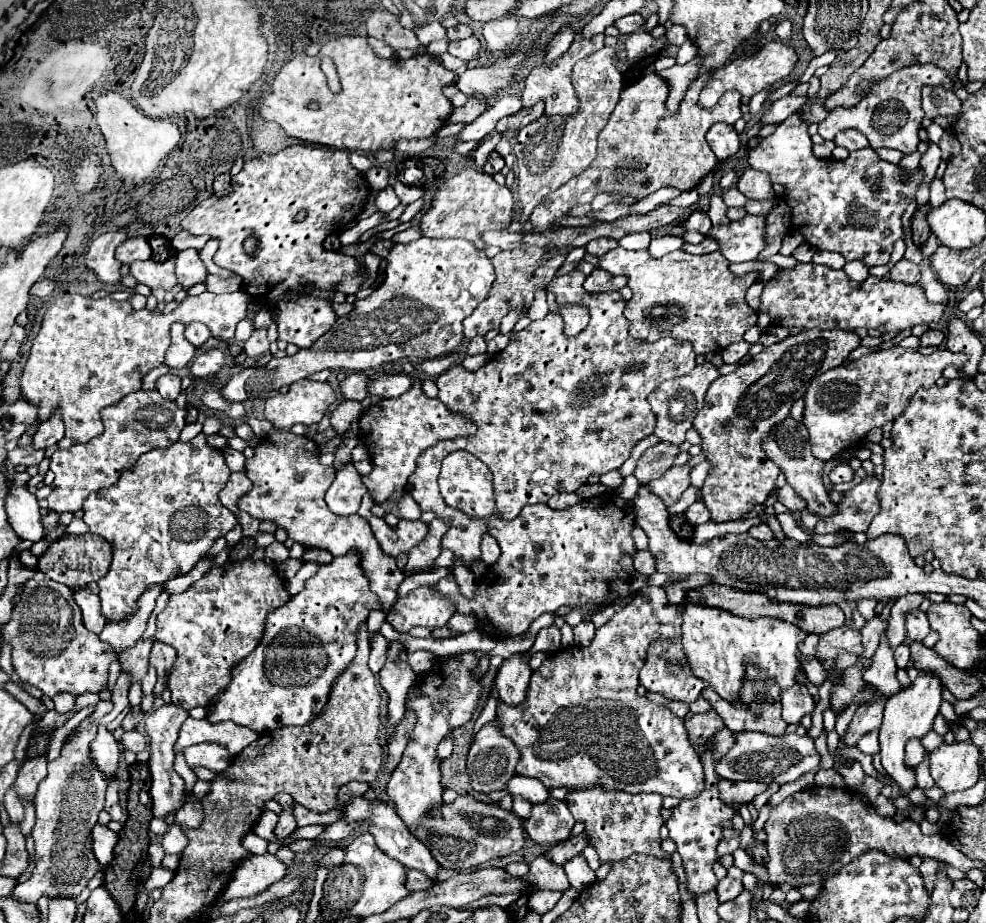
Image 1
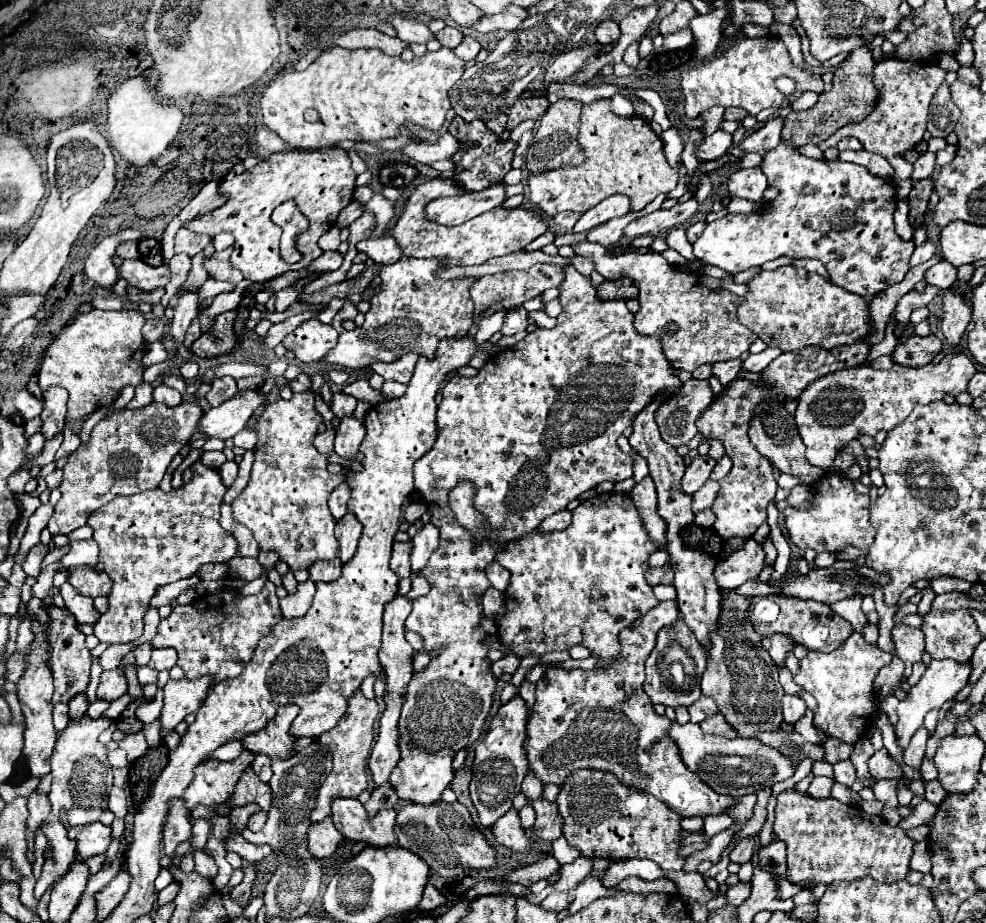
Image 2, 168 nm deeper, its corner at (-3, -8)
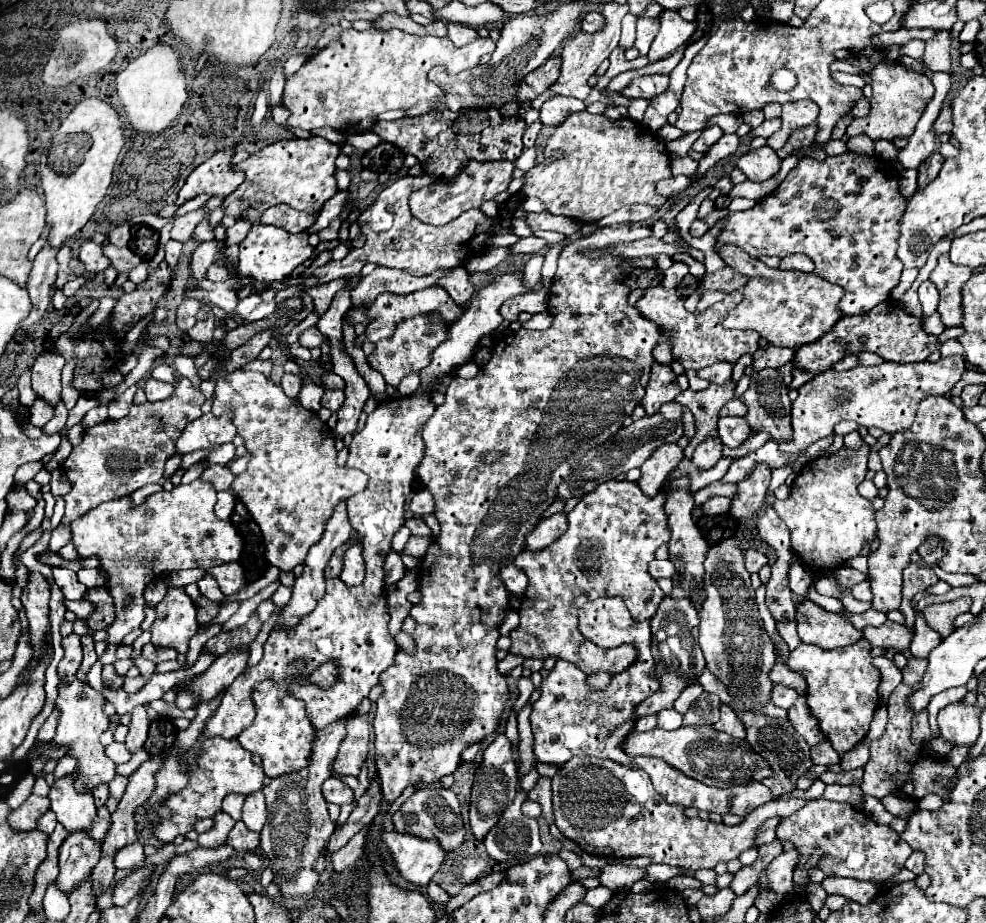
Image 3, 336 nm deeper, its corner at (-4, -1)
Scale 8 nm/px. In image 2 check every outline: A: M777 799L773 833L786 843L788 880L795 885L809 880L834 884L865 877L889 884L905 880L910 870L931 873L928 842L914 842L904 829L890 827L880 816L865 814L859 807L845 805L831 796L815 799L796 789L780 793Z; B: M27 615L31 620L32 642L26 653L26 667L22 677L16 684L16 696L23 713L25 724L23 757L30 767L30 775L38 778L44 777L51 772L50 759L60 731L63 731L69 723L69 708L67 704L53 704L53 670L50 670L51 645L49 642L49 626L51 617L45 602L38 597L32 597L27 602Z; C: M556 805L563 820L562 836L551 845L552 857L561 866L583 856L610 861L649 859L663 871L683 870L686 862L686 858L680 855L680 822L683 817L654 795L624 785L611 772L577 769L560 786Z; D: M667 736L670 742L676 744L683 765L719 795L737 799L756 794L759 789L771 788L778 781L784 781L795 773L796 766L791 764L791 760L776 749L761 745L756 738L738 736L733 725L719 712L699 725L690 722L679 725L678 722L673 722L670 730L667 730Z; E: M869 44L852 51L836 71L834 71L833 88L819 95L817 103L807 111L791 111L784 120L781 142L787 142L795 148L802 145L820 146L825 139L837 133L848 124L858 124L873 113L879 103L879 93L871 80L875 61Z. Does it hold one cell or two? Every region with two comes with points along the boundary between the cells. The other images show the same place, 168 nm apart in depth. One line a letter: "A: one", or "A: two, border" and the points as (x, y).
A: two, border (914, 842), (908, 863), (910, 869)
B: two, border (53, 704), (52, 723), (58, 732)
C: two, border (562, 835), (578, 850), (580, 855)
D: two, border (699, 724), (703, 732), (726, 737), (739, 736)
E: one

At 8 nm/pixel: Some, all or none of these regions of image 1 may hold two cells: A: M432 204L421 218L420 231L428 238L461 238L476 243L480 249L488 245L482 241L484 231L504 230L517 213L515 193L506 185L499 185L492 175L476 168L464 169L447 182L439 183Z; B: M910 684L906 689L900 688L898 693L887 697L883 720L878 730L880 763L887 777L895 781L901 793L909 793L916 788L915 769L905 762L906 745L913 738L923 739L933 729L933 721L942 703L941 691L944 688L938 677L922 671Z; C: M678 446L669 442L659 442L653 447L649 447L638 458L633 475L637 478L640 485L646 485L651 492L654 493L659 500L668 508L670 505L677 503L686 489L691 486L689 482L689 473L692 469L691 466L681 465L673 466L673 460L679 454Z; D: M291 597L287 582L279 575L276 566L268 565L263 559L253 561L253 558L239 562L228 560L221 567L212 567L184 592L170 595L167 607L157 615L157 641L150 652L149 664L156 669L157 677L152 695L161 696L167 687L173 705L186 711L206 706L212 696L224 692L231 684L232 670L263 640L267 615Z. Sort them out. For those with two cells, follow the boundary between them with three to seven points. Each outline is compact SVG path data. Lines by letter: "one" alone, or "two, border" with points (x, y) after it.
A: one
B: one
C: two, border (672, 466), (662, 475), (649, 480), (645, 484)
D: two, border (157, 641), (161, 640), (170, 644), (176, 652), (176, 659), (167, 677), (166, 686)

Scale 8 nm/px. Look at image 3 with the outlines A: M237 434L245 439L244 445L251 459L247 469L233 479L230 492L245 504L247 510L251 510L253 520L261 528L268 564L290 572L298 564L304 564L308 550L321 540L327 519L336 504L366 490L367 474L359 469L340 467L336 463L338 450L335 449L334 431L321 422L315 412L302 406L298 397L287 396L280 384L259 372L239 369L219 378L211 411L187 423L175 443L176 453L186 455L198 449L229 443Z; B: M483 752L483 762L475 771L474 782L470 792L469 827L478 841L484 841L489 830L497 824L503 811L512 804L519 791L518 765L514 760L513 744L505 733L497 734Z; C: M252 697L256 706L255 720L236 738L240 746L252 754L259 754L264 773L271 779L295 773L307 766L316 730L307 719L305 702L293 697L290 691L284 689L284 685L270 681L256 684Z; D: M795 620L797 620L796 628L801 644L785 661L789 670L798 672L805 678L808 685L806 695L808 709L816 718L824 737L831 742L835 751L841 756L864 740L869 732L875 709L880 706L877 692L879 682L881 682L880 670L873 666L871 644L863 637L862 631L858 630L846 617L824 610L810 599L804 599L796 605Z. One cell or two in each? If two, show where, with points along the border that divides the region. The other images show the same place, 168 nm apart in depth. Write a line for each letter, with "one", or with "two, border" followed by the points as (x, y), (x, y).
A: two, border (210, 412), (215, 416), (220, 416), (229, 410), (231, 412), (231, 421), (238, 433)
B: one
C: one
D: two, border (862, 637), (849, 645), (842, 645), (833, 649), (824, 649), (813, 643), (801, 643)

